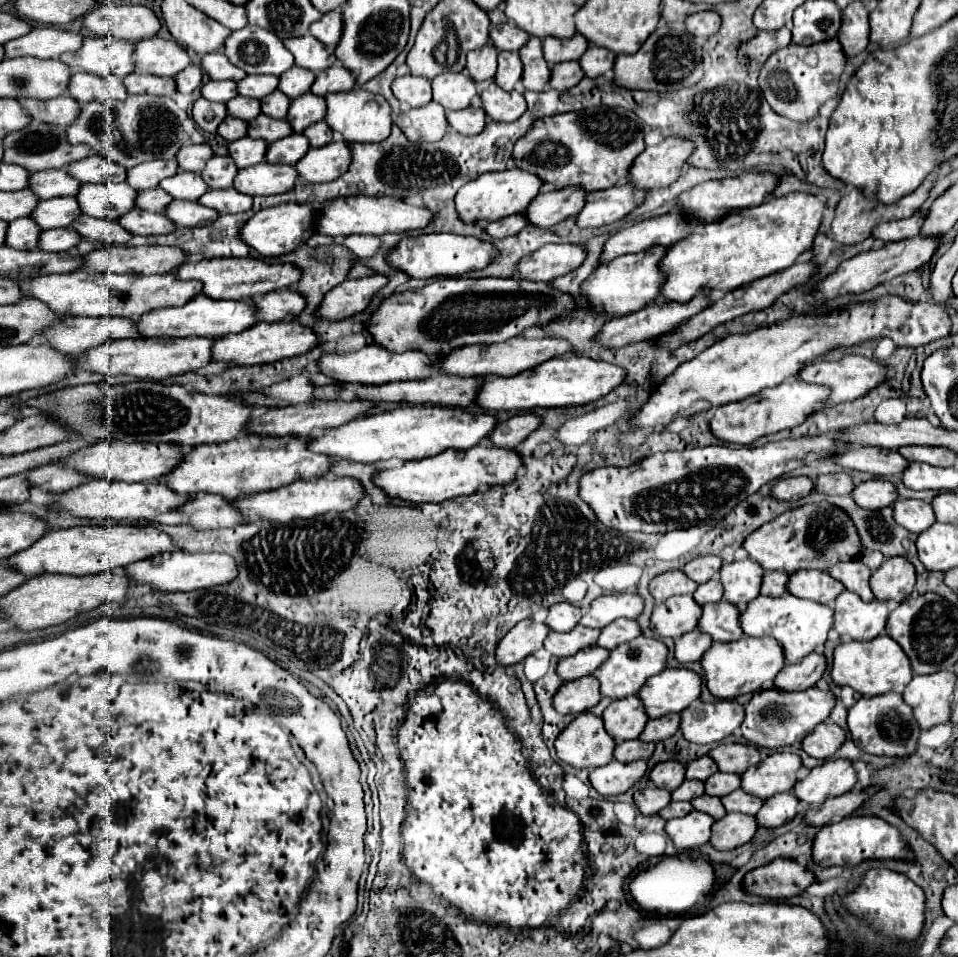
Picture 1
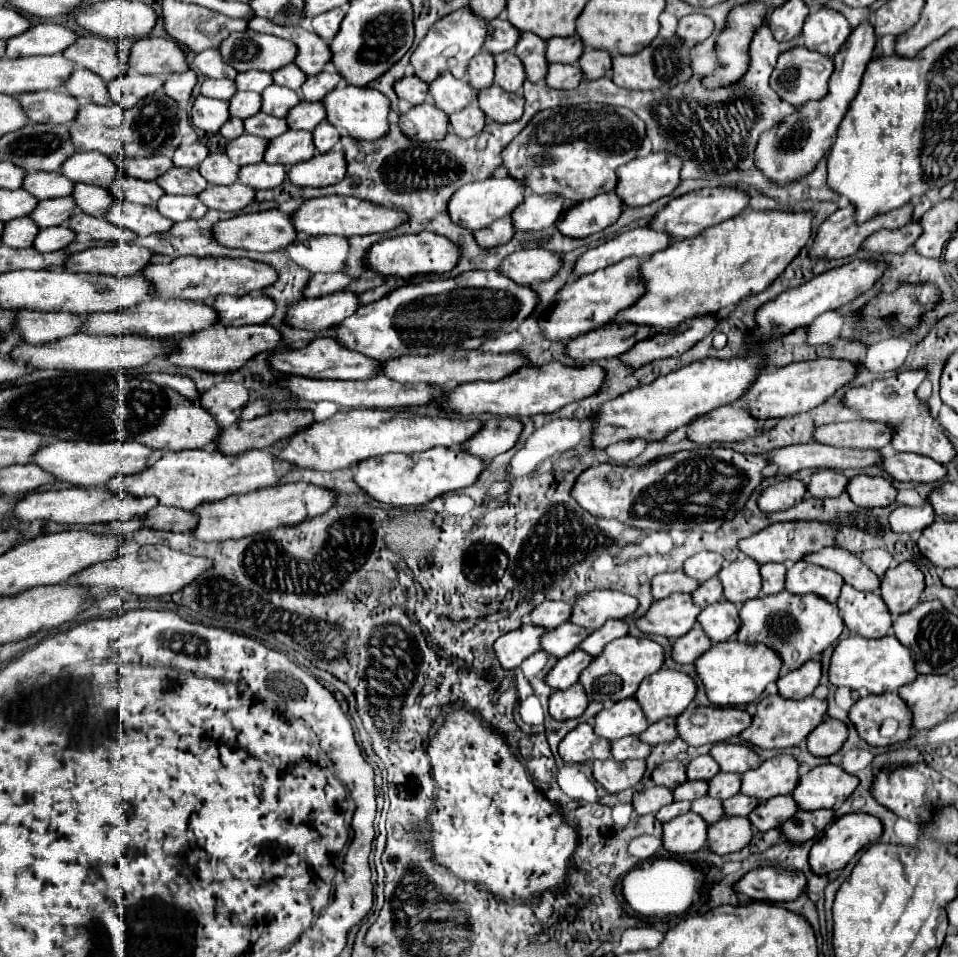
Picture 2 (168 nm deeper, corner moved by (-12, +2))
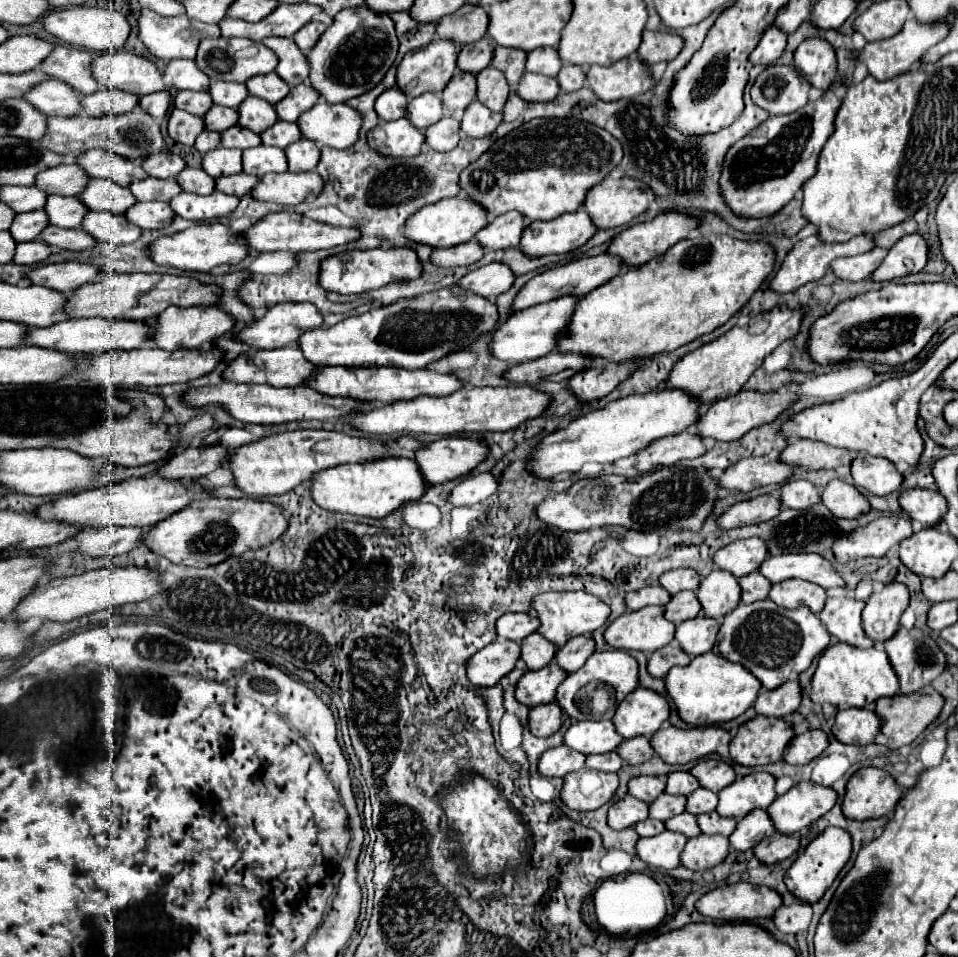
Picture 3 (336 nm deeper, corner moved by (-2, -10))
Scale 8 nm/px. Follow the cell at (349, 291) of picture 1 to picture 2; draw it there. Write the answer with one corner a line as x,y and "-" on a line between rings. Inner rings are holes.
340,290
320,298
304,298
288,312
288,324
314,332
324,332
352,316
360,306
358,294

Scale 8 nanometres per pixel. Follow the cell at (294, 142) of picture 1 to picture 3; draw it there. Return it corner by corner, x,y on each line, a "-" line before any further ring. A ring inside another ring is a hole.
256,146
242,152
242,172
248,172
252,176
264,176
270,172
286,172
286,156
284,150
272,148
272,146

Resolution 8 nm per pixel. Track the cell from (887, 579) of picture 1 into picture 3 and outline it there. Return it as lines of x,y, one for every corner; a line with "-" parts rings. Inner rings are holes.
886,584
882,592
874,592
862,610
866,636
874,642
890,640
898,630
898,620
908,600
908,588
904,584

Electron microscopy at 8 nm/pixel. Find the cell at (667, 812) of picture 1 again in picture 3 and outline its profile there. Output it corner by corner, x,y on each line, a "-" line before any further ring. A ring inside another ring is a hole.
648,818
648,820
640,822
640,824
636,824
636,826
634,826
634,830
638,832
638,836
656,836
656,834
664,832
664,822

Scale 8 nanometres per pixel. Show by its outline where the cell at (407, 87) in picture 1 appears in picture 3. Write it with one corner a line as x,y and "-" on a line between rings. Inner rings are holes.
390,88
384,90
374,104
374,110
378,114
380,120
390,122
390,120
398,120
404,118
404,108
408,106
408,98
398,90
398,88

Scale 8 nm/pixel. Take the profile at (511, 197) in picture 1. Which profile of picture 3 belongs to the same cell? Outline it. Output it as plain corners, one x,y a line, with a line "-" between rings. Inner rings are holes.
454,196
454,198
444,198
436,204
424,206
420,212
412,214
404,224
404,236
416,244
428,244
432,248
452,248
472,240
476,232
484,228
484,224
488,224
488,220
490,216
484,212
484,208
472,204
466,196

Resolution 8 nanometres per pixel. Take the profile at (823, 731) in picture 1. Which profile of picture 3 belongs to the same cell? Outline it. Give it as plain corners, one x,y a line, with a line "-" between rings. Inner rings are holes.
808,730
804,734
796,734
784,750
784,760
794,766
808,764
816,756
824,752
828,746
828,738
822,730

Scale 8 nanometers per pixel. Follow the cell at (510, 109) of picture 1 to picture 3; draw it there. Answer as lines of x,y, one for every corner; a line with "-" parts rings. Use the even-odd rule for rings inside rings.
474,100
464,110
464,118
460,122
460,128
470,138
484,138
484,136
490,136
498,128
500,116
502,114
490,112
488,108
484,108
484,104
480,104
478,100

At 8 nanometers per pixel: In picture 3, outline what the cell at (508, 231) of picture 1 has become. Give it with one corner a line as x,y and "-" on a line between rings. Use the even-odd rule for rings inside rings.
472,240
472,242
458,244
456,248
432,250
430,262
432,262
434,266
440,266
440,268
470,266
470,264
474,264
476,260
480,260
482,254
484,254
484,250
480,250
480,244
476,244
476,240

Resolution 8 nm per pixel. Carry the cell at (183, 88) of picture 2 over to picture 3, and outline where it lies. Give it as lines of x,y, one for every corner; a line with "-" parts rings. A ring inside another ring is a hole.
162,90
162,92
152,92
148,96
140,96
138,106
144,108
144,112
154,116
156,120
162,120
170,110
170,94

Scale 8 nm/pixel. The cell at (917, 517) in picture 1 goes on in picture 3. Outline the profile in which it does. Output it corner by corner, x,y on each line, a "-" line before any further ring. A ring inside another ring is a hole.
888,516
870,522
868,526
856,526
832,544
832,554
840,564
848,564
860,558
882,558
900,540
912,536
912,522
906,516

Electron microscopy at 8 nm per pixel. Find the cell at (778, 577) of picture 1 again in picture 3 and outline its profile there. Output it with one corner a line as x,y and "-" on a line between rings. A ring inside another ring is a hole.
758,572
738,578
738,584
742,588
742,602
744,604
752,604
756,600
768,598
768,592
772,588
772,584
768,580
764,580
764,576
760,576

